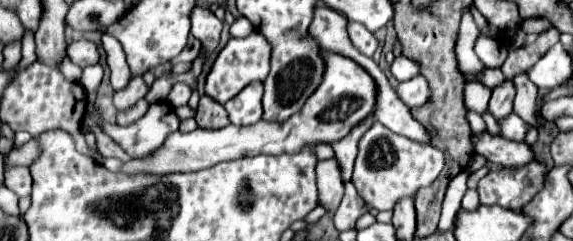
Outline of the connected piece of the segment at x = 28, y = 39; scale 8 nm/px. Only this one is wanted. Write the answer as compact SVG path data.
M25 30L23 35L23 59L21 59L21 63L19 63L19 69L17 69L17 71L25 69L25 67L27 67L27 65L31 65L33 61L37 61L37 57L35 57L34 32Z

